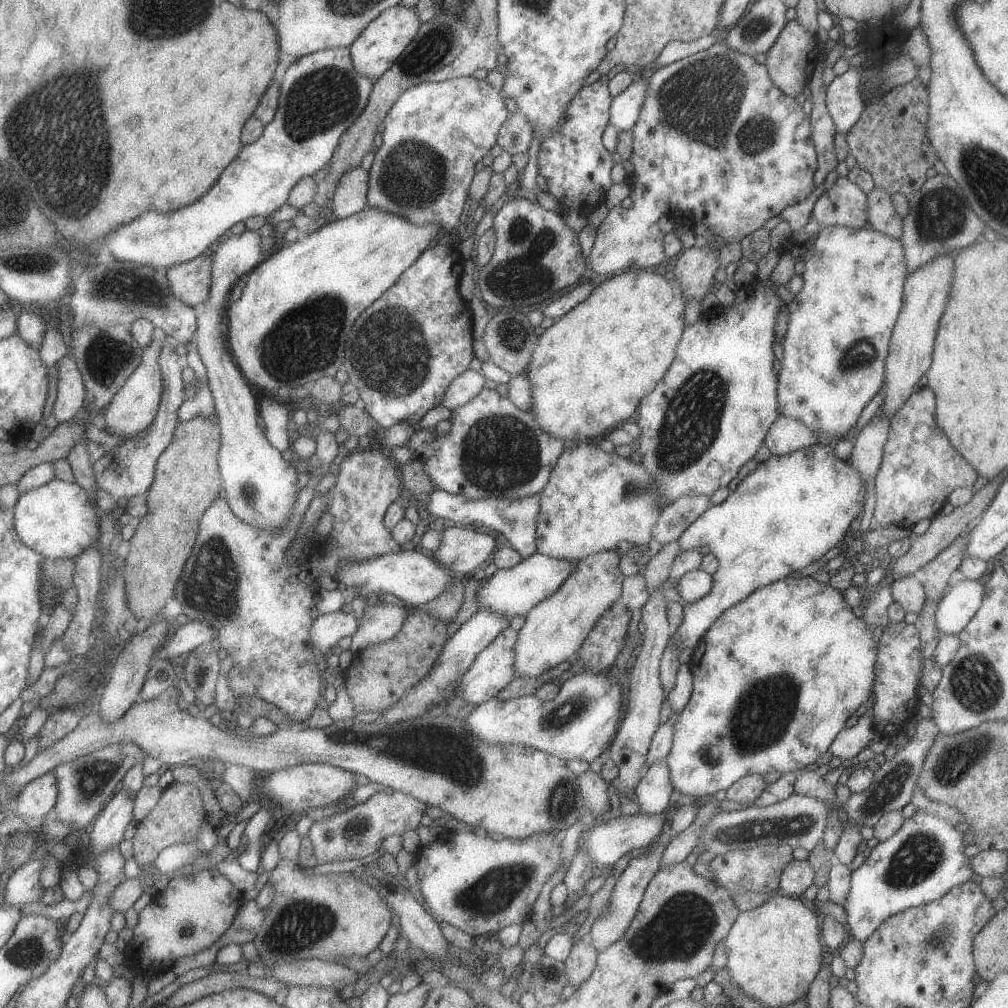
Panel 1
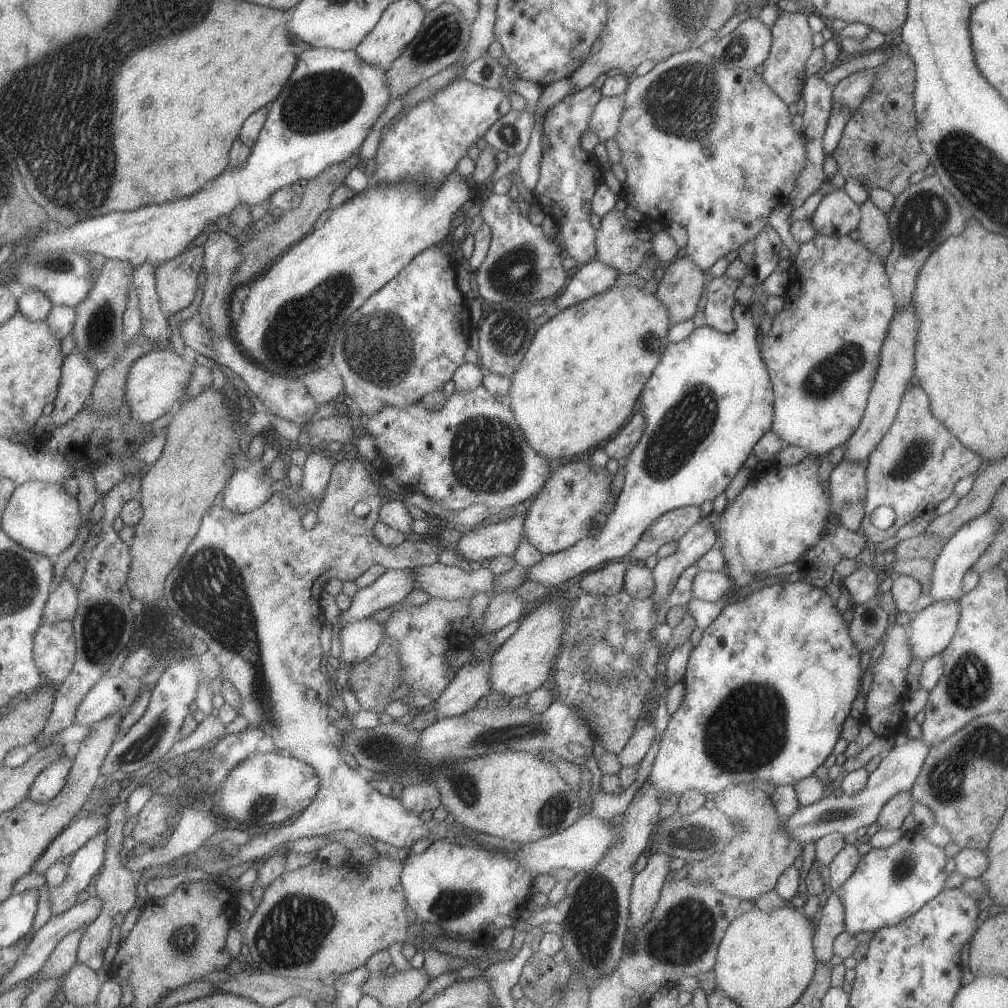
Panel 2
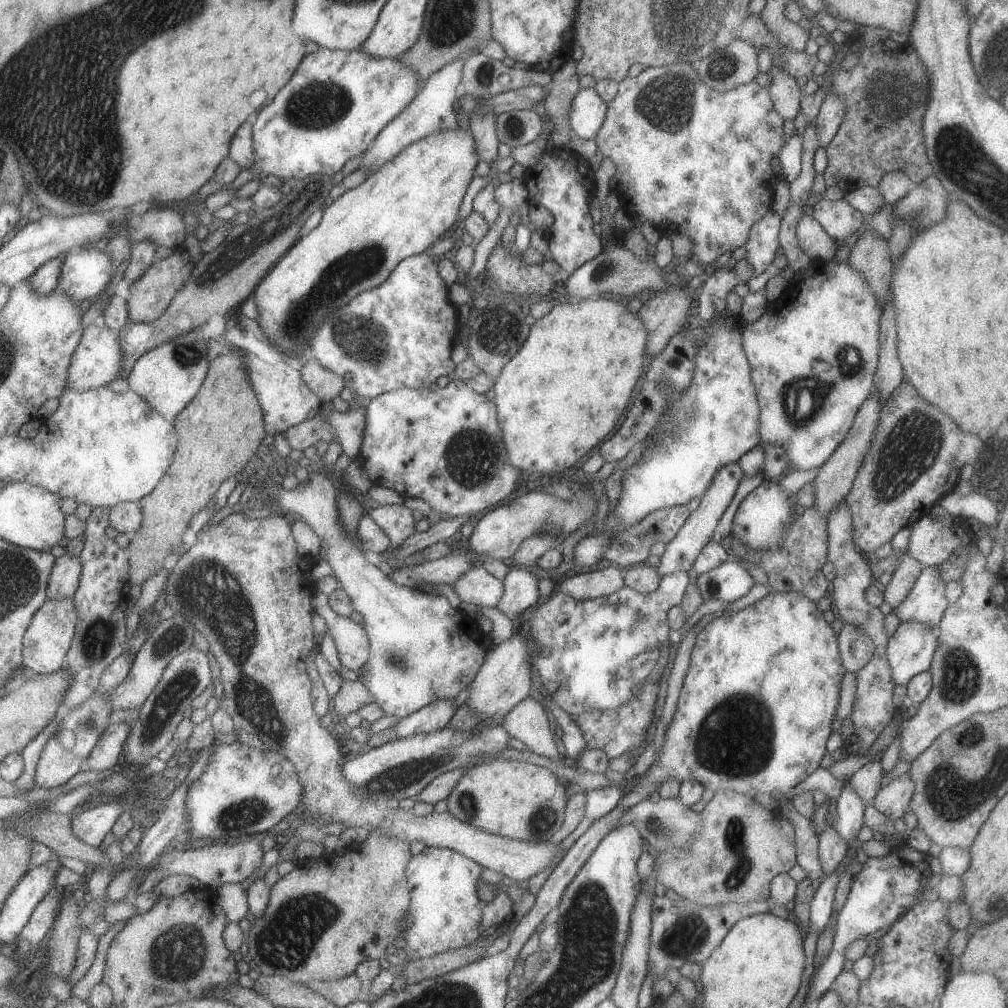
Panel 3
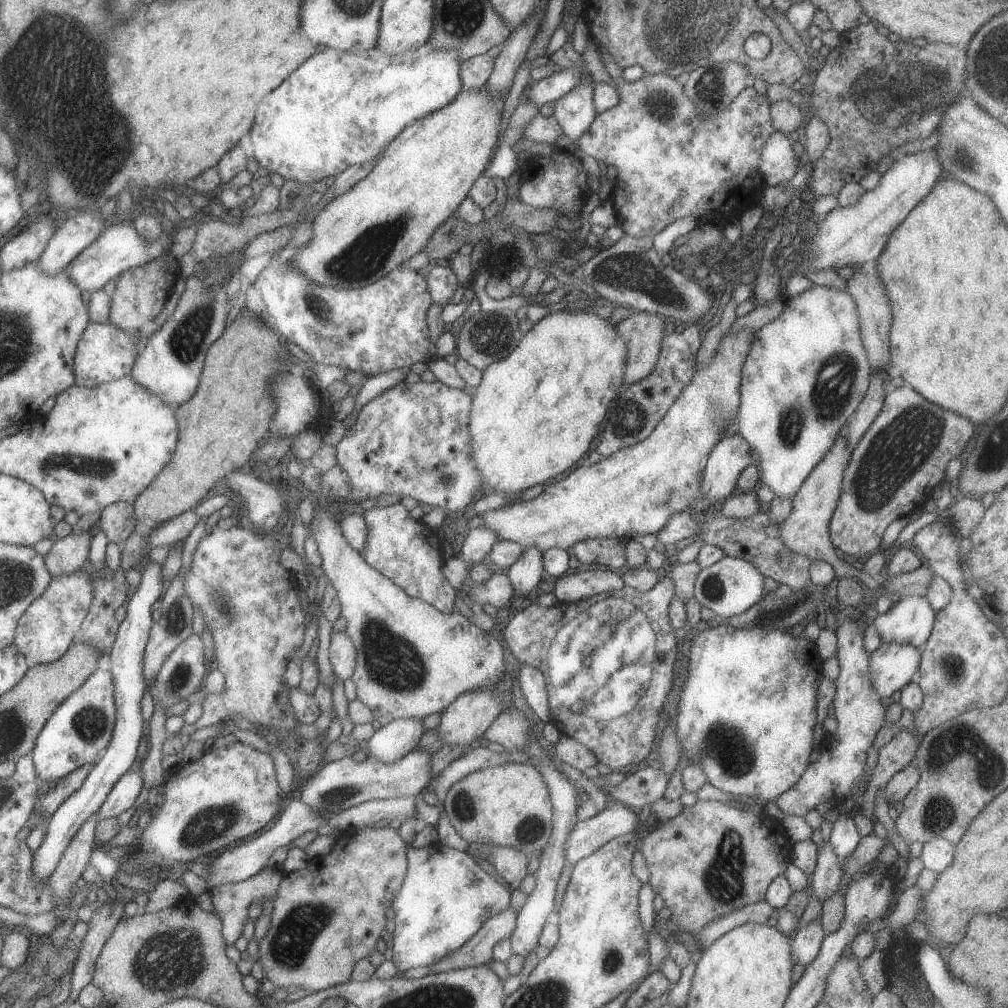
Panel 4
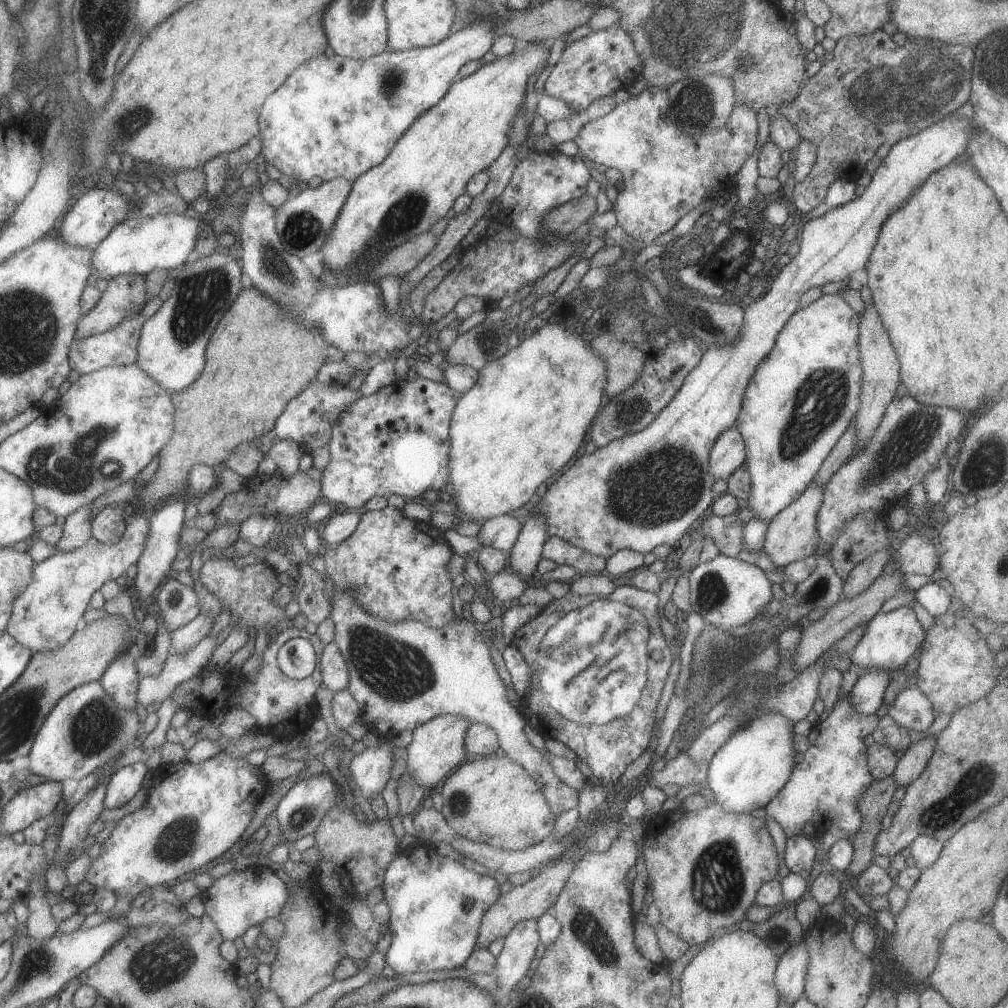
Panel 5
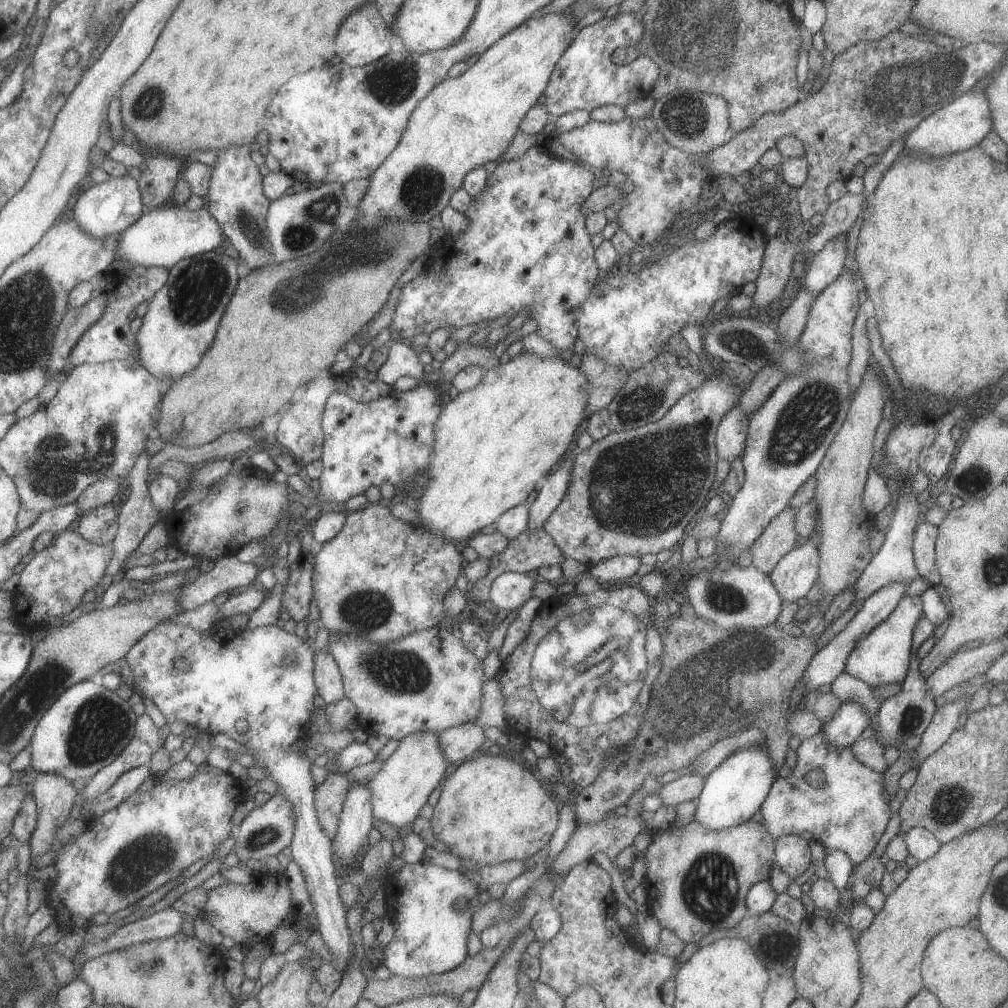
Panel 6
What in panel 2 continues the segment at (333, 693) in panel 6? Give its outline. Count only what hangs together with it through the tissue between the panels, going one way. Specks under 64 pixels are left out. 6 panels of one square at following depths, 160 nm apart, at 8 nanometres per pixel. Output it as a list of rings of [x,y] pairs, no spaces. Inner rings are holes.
[[[372,617],[351,621],[340,630],[340,660],[352,666],[366,660],[380,646],[385,636],[384,625]]]

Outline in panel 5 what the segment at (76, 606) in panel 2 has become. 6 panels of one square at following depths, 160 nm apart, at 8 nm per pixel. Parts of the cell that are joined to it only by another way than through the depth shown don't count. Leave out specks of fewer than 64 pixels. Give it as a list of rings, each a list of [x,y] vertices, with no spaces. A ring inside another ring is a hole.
[[[91,505],[82,507],[76,513],[67,517],[65,524],[64,538],[57,544],[56,553],[71,553],[76,549],[86,546],[92,542],[95,534],[93,533],[93,521],[96,512]]]

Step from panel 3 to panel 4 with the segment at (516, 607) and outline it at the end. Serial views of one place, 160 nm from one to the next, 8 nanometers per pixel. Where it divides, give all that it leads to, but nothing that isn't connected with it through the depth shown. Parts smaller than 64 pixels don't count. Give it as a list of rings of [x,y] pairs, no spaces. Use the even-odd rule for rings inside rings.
[[[524,547],[524,554],[506,571],[510,579],[513,596],[528,596],[538,588],[542,579],[543,551],[538,547]]]

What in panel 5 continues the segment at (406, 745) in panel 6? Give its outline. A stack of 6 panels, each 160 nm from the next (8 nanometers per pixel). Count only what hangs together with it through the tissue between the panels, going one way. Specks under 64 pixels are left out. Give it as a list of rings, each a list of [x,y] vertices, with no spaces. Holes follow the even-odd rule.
[[[443,714],[435,716],[427,723],[414,729],[412,742],[407,748],[407,772],[411,774],[418,784],[423,785],[425,794],[436,786],[450,770],[459,767],[467,756],[465,749],[466,733],[469,726],[474,724],[469,718]]]

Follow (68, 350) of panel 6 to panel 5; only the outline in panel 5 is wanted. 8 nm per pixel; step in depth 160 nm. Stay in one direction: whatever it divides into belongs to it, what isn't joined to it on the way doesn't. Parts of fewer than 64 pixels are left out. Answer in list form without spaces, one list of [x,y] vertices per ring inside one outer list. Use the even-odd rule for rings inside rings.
[[[122,275],[112,278],[107,291],[104,292],[103,299],[93,311],[82,317],[77,341],[117,329],[126,319],[141,315],[149,300],[150,290],[148,290],[147,275]]]

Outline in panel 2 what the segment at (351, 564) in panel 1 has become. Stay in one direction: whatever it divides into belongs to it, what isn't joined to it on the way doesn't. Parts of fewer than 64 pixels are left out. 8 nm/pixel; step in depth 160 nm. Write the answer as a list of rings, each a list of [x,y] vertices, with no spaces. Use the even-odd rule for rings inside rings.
[[[440,561],[422,565],[413,570],[413,588],[426,592],[428,598],[470,599],[474,594],[489,594],[494,586],[495,574],[477,564],[449,566]]]

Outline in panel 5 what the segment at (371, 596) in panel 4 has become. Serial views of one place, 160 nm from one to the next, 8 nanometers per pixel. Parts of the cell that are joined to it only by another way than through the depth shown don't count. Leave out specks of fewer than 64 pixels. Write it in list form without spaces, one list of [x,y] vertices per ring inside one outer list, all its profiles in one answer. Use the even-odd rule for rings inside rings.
[[[334,586],[333,588],[333,599],[332,599],[331,616],[335,624],[335,638],[334,642],[338,645],[338,648],[342,651],[344,658],[346,659],[348,670],[349,670],[349,685],[348,690],[352,693],[352,696],[356,699],[360,714],[363,718],[364,724],[369,728],[370,732],[373,732],[377,736],[384,736],[386,739],[394,738],[396,734],[402,732],[403,730],[415,729],[429,720],[432,720],[435,716],[440,716],[443,714],[453,714],[460,715],[469,718],[474,723],[484,723],[490,728],[494,729],[499,740],[499,746],[504,750],[506,756],[510,757],[514,762],[522,765],[527,773],[534,779],[534,782],[540,784],[542,794],[546,797],[552,812],[559,817],[562,813],[569,811],[570,809],[577,808],[578,798],[580,798],[580,791],[573,789],[568,786],[563,780],[560,780],[554,772],[553,766],[550,761],[528,740],[526,736],[526,725],[528,724],[527,718],[518,710],[518,708],[512,706],[510,700],[508,700],[508,690],[507,686],[504,684],[498,669],[496,668],[491,648],[489,644],[485,641],[485,638],[481,635],[481,629],[479,629],[478,624],[465,622],[459,620],[456,622],[450,622],[446,626],[434,627],[426,626],[426,623],[418,622],[415,620],[411,621],[383,621],[382,619],[374,619],[373,614],[364,606],[359,603],[359,600],[355,597],[351,590],[341,589],[340,587]]]

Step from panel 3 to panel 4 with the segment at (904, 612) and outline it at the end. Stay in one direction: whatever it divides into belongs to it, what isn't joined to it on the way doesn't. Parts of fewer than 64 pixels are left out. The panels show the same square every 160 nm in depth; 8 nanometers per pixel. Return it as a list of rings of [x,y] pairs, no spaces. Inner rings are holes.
[[[906,596],[894,599],[895,605],[886,613],[879,614],[875,619],[875,626],[882,642],[884,643],[908,643],[922,648],[925,642],[930,638],[933,631],[936,611],[926,596]]]

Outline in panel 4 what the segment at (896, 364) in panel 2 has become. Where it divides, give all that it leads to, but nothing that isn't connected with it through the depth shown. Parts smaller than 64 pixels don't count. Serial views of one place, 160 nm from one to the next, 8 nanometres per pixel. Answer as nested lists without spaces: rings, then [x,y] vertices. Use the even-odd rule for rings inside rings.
[[[845,434],[839,435],[831,449],[824,455],[824,458],[812,469],[806,477],[798,492],[793,496],[793,510],[790,516],[782,522],[781,535],[783,541],[791,551],[810,557],[812,560],[829,562],[834,568],[838,578],[850,577],[859,579],[860,571],[857,565],[850,559],[844,558],[835,548],[831,541],[829,524],[837,509],[843,477],[848,468],[851,448]]]

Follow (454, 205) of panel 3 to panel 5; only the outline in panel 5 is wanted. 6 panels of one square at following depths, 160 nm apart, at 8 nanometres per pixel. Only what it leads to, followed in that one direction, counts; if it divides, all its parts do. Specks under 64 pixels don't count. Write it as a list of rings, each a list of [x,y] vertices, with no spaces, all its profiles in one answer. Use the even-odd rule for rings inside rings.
[[[542,43],[533,44],[528,50],[514,49],[515,52],[482,65],[467,78],[454,81],[444,98],[412,123],[378,166],[354,180],[339,217],[328,231],[320,250],[324,267],[345,275],[348,284],[375,282],[370,274],[384,255],[411,238],[430,231],[433,224],[444,218],[448,210],[453,208],[456,199],[467,192],[468,181],[476,173],[487,171],[508,145],[507,132],[520,105],[524,103],[529,76],[538,71],[541,74],[548,66],[546,60],[550,56],[550,47]]]

